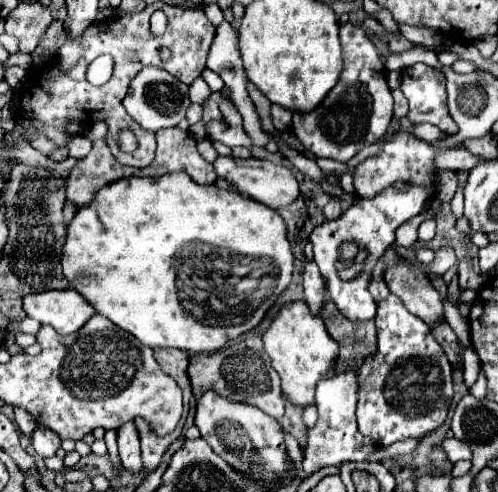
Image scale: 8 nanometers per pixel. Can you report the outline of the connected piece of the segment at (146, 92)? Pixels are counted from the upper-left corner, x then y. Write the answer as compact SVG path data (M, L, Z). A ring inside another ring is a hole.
M144 67L132 81L128 95L124 99L124 107L130 113L130 117L148 131L158 131L164 127L176 127L184 117L190 107L188 99L188 87L180 83L176 77L166 73L164 69L158 67ZM180 85L180 87L178 87Z

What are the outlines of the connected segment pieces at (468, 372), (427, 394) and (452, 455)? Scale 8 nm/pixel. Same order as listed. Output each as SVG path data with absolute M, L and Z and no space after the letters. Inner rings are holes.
M469 346L463 355L463 381L468 388L471 388L476 382L479 371L480 361L477 353Z
M390 293L378 303L376 313L378 351L354 371L360 375L358 429L376 445L392 445L404 439L422 439L436 431L452 403L452 365L430 327Z
M446 439L442 443L442 447L444 447L444 451L446 451L446 455L448 455L448 459L452 463L456 463L456 461L472 461L472 449L466 443L462 443L460 439Z

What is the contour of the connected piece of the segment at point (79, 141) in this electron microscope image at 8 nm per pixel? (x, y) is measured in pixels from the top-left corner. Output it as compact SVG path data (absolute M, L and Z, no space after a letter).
M76 135L72 141L68 141L68 149L70 149L70 155L80 161L90 153L92 141L88 137L84 137L84 135Z

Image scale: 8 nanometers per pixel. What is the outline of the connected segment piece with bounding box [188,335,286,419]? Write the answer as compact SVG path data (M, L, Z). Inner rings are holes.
M252 335L242 341L236 341L230 347L220 349L216 353L192 355L188 375L190 375L190 383L192 383L196 401L202 397L202 393L216 391L218 395L226 397L228 401L254 405L274 419L280 419L284 415L286 401L282 399L280 377L270 365L270 357L266 355L266 351L262 347L260 335Z

